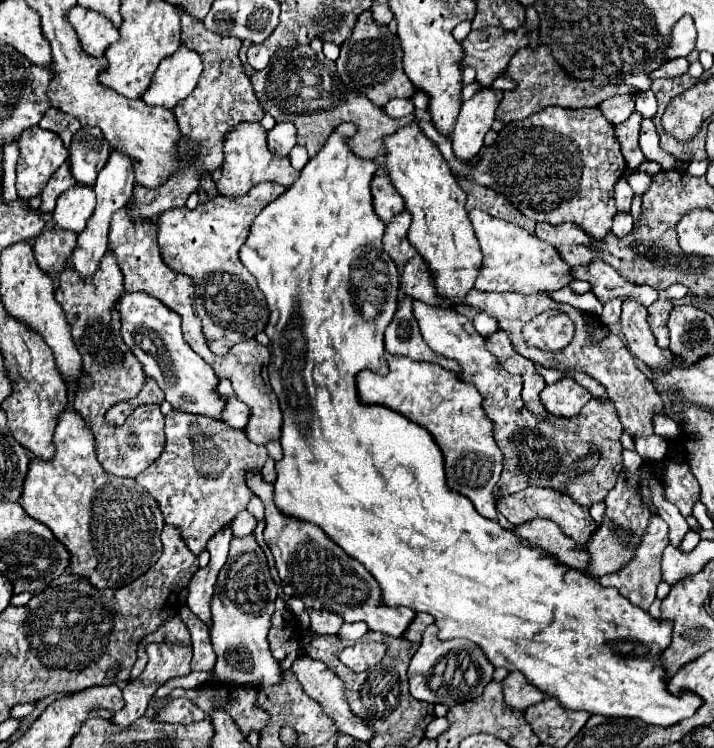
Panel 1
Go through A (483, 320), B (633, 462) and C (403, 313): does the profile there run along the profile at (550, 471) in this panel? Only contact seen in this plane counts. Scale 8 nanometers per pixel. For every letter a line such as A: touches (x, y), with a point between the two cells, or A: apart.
A: touches (477, 330)
B: touches (622, 458)
C: touches (427, 343)

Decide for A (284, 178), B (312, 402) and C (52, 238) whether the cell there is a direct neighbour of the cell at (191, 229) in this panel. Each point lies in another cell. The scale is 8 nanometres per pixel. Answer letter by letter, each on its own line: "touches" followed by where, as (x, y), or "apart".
A: touches (251, 188)
B: touches (249, 270)
C: apart

